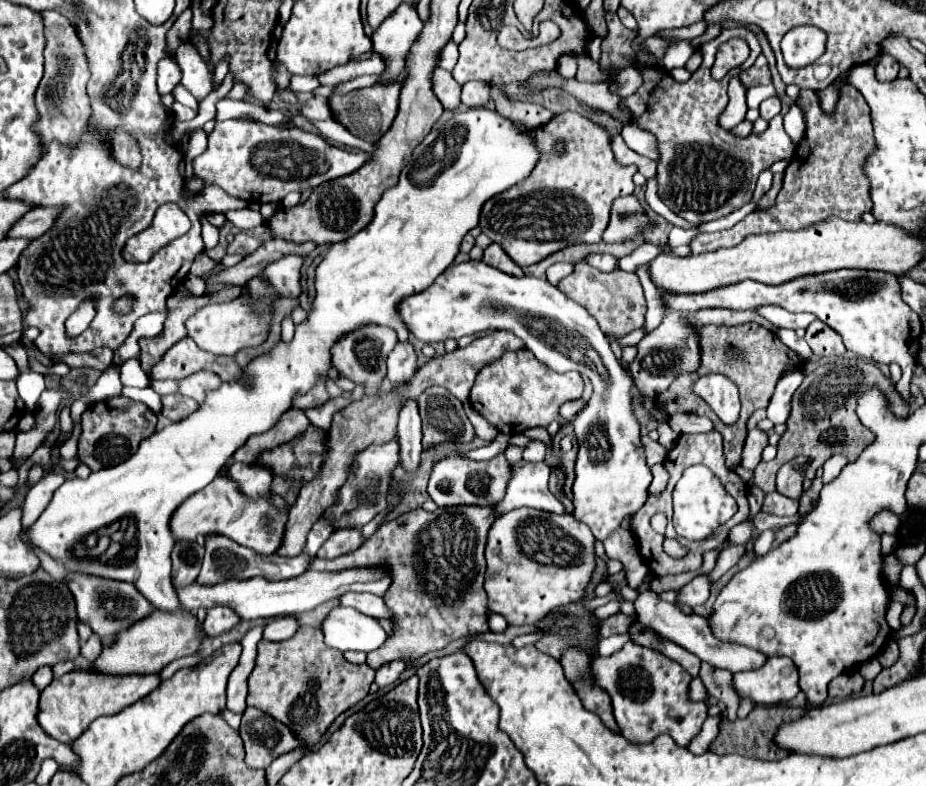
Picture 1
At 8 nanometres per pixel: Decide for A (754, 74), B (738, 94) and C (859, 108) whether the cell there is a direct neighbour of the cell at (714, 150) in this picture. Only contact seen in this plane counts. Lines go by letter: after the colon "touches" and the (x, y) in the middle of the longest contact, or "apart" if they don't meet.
A: touches (750, 66)
B: touches (725, 105)
C: touches (791, 153)

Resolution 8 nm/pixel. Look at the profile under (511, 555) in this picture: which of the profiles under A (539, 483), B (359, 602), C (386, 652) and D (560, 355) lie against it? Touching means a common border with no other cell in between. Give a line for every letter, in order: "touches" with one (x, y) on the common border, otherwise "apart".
A: touches (533, 508)
B: apart
C: touches (485, 564)
D: touches (585, 524)

